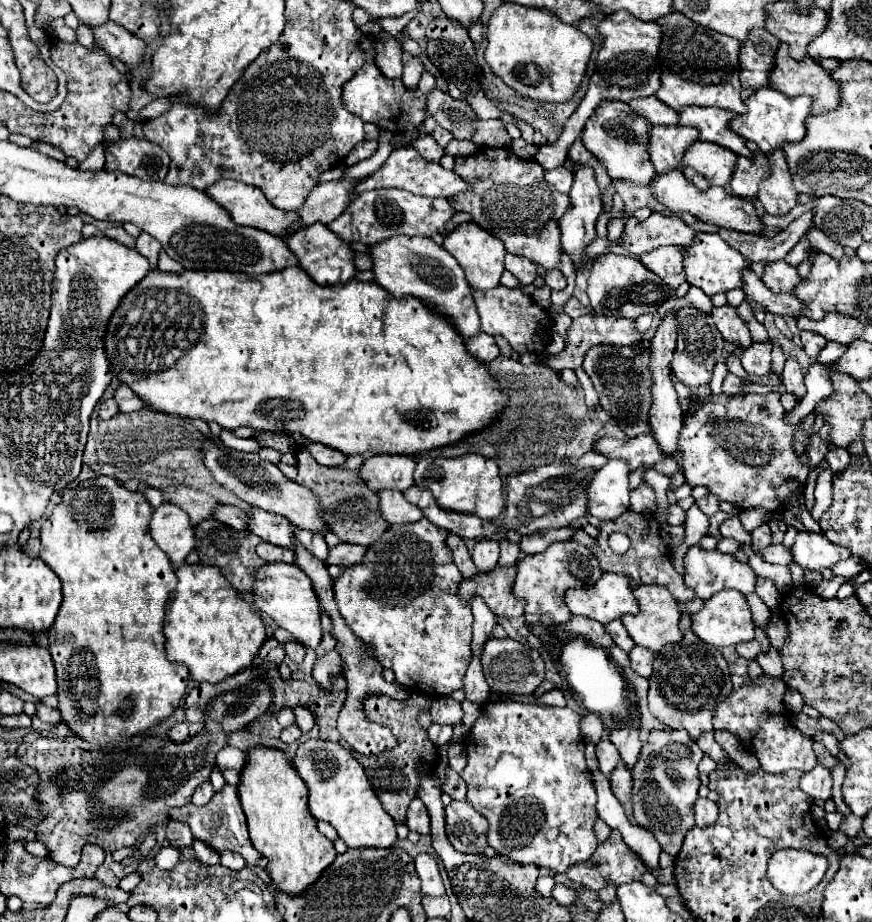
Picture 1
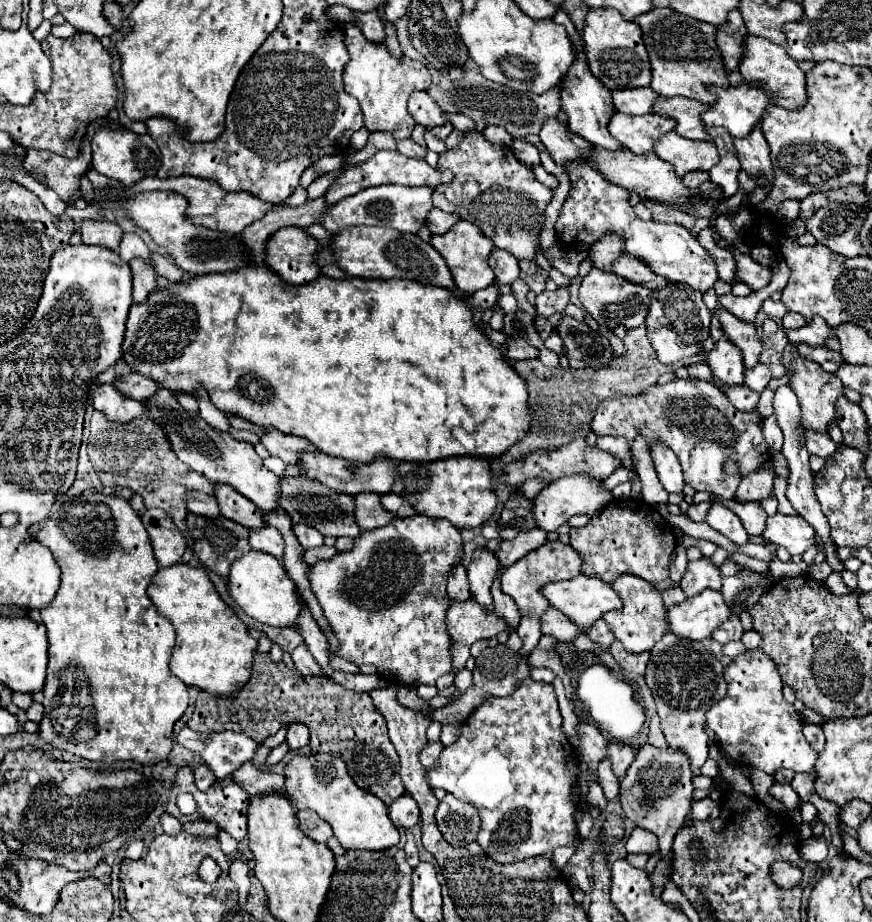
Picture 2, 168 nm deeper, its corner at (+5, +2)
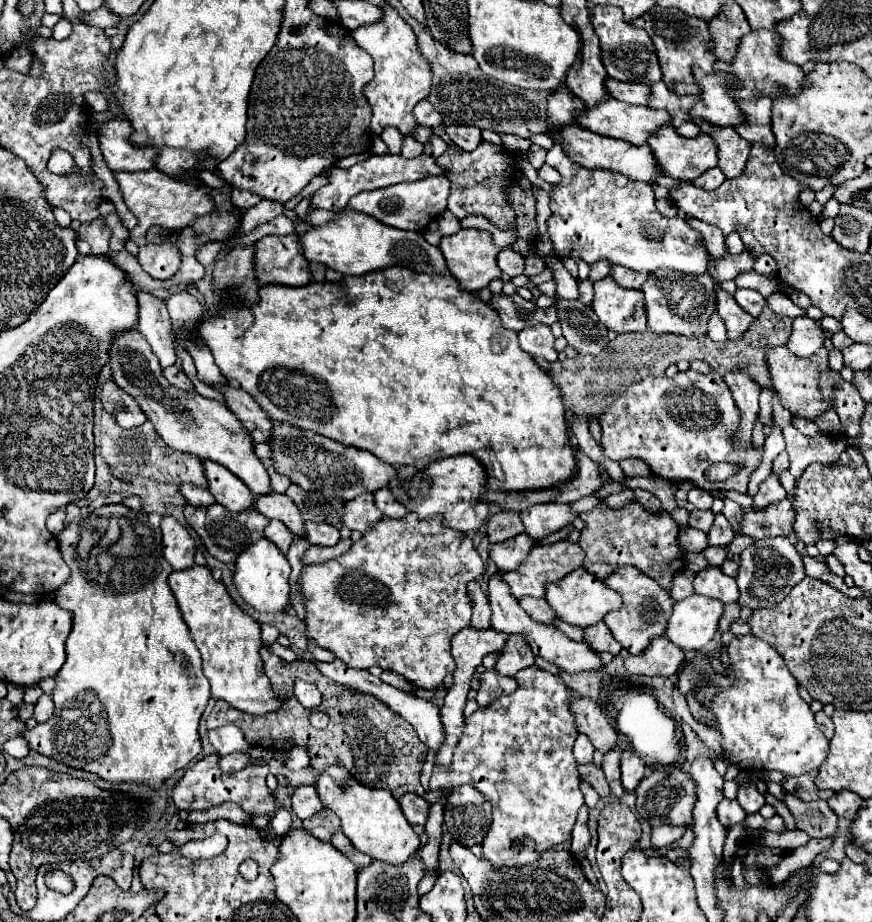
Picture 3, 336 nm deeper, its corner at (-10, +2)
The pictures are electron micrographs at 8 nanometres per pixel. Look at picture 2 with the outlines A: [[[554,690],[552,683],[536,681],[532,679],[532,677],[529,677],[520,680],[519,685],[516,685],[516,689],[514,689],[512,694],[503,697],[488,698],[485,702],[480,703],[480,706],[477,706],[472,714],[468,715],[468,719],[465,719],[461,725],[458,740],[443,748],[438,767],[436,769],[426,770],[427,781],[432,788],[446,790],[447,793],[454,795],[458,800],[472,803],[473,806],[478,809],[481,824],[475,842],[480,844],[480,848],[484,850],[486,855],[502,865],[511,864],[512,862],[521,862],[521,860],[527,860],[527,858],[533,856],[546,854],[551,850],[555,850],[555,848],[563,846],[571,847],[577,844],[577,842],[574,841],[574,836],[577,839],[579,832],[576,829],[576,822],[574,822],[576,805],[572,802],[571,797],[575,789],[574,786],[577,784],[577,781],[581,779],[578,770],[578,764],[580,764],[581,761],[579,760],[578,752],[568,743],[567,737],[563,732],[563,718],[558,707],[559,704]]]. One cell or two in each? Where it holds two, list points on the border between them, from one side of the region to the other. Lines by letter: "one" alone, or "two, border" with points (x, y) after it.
A: one

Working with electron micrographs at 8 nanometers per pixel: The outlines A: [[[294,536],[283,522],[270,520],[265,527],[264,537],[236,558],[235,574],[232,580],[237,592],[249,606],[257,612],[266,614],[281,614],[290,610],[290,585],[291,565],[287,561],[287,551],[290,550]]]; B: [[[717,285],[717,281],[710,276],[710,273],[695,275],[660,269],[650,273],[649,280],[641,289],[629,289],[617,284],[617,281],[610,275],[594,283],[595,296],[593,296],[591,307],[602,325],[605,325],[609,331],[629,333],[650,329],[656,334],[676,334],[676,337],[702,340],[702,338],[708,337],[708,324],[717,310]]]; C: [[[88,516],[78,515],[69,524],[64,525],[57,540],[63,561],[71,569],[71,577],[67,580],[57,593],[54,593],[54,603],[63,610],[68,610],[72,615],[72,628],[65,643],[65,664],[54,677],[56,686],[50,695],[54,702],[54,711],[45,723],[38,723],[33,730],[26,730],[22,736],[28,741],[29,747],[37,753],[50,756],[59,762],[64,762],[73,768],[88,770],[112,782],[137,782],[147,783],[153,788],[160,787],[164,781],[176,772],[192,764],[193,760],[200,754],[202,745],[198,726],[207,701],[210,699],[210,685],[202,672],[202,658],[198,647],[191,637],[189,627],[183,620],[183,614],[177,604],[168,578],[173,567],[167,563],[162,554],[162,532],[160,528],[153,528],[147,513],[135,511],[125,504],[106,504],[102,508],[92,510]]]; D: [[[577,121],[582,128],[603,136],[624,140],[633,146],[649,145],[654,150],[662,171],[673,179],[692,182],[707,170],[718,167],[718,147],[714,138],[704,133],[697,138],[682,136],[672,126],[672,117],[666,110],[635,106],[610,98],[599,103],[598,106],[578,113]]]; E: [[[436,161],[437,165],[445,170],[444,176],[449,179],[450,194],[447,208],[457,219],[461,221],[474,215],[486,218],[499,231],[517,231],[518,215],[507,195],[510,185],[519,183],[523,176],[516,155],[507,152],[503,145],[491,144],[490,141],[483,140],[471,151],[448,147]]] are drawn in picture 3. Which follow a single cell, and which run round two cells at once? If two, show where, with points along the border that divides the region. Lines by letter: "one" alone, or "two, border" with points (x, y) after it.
A: two, border (263, 537), (274, 545), (285, 555)
B: two, border (639, 289), (642, 291), (645, 302), (646, 324), (648, 328)
C: one
D: two, border (671, 125), (662, 126), (647, 141), (648, 144)
E: one

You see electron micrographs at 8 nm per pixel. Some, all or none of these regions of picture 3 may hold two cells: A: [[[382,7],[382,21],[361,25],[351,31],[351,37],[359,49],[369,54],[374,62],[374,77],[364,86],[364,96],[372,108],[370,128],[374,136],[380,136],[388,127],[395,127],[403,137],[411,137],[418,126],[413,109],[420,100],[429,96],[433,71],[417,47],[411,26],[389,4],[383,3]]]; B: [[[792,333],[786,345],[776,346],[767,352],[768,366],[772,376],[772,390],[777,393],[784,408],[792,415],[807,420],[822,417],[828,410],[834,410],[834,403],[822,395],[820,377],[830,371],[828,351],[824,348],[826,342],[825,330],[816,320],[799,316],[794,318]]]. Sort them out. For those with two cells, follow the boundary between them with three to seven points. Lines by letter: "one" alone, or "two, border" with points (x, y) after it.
A: one
B: two, border (786, 344), (786, 347), (791, 352), (805, 358), (812, 356), (823, 347)

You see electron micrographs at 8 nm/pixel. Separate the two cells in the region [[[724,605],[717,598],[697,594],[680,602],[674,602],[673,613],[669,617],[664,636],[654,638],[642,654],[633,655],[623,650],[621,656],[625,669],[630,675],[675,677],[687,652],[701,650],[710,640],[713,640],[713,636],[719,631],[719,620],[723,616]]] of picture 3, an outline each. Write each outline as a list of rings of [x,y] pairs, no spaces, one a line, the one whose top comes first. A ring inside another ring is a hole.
[[[697,594],[674,602],[665,637],[684,652],[701,650],[719,631],[724,605],[717,598]]]
[[[654,638],[642,654],[633,655],[623,650],[622,660],[630,675],[675,677],[687,652],[668,638]]]

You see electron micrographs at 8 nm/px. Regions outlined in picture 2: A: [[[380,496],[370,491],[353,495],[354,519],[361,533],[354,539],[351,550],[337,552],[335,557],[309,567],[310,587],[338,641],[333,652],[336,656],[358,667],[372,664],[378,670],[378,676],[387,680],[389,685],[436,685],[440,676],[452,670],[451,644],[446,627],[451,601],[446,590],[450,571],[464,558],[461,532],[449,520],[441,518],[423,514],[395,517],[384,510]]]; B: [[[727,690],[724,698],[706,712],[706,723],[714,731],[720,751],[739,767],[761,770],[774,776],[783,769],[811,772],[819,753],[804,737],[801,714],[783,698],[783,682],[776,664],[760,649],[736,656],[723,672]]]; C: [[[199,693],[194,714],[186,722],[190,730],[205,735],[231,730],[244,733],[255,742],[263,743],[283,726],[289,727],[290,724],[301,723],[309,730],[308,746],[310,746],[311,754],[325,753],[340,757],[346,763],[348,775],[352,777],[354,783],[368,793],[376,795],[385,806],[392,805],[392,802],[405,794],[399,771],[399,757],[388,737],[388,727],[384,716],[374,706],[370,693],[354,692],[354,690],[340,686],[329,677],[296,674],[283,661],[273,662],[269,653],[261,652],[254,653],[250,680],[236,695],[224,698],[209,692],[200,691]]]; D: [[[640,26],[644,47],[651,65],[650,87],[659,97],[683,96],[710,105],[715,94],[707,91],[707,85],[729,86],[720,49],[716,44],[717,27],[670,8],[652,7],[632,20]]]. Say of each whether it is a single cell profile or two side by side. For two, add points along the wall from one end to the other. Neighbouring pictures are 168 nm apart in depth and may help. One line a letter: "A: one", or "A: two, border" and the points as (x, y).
A: two, border (394, 517), (381, 527), (361, 531)
B: one
C: one
D: one

